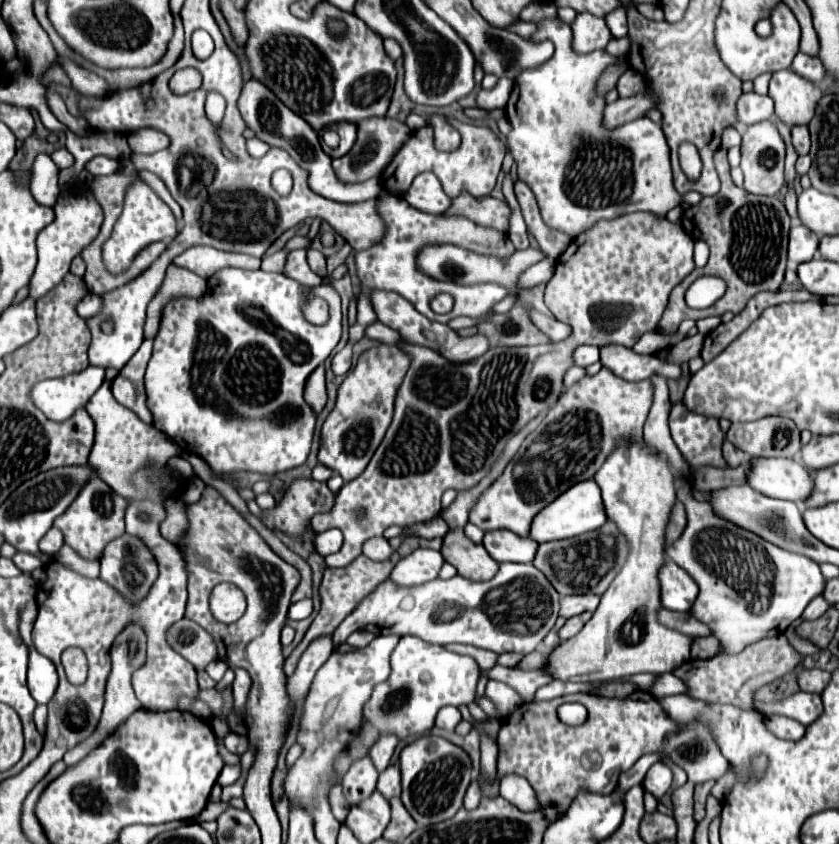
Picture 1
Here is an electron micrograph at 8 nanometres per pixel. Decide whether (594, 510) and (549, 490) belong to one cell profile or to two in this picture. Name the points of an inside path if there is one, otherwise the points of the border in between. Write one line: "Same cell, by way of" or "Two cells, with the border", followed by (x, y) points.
Two cells, with the border (530, 537), (530, 528), (538, 512), (541, 512), (548, 504), (557, 500), (568, 488), (574, 487), (578, 482), (593, 479)

